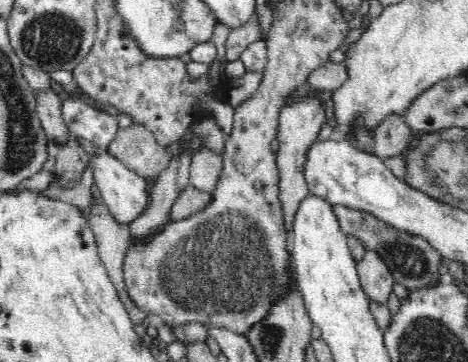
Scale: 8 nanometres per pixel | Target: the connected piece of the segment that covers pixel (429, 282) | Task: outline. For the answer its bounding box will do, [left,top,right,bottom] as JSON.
[331,204,444,290]

